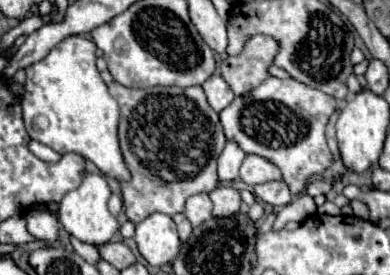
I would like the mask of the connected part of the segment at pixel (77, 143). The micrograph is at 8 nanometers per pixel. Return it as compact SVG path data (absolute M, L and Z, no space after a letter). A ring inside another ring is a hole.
M68 38L48 52L38 64L26 68L22 102L24 124L32 140L38 140L60 154L76 152L92 160L102 174L128 180L128 170L118 146L120 106L108 94L96 70L96 44L88 38Z

